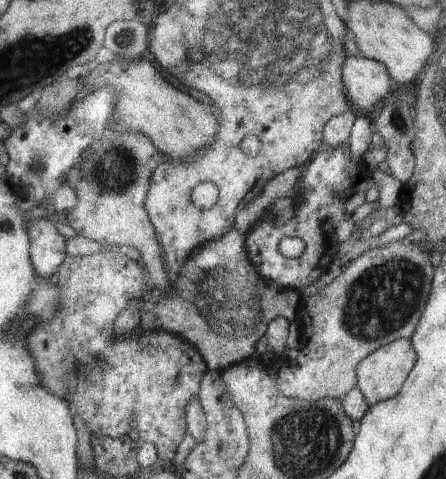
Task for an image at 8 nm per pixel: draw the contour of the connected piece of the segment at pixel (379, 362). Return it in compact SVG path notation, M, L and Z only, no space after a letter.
M403 338L384 345L372 355L360 361L360 386L367 405L395 397L402 388L406 376L418 360L411 339Z

